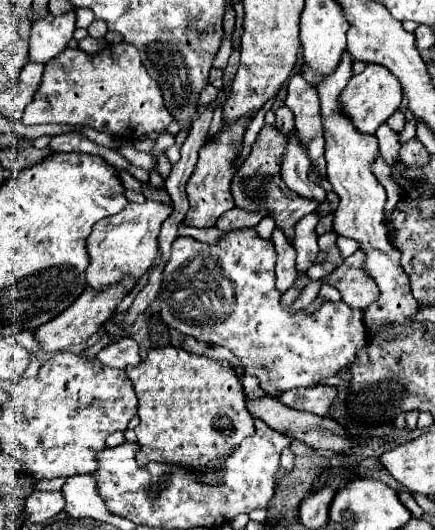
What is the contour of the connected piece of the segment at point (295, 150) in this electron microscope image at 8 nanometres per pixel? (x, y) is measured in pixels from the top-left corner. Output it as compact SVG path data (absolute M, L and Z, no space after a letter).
M291 129L291 133L285 135L287 139L287 149L283 155L283 165L281 165L281 177L285 181L285 185L299 193L299 197L307 197L307 199L315 199L319 201L319 205L325 201L327 191L321 189L319 185L313 185L307 179L311 161L307 157L307 149L303 149L303 141L299 141L299 135Z

